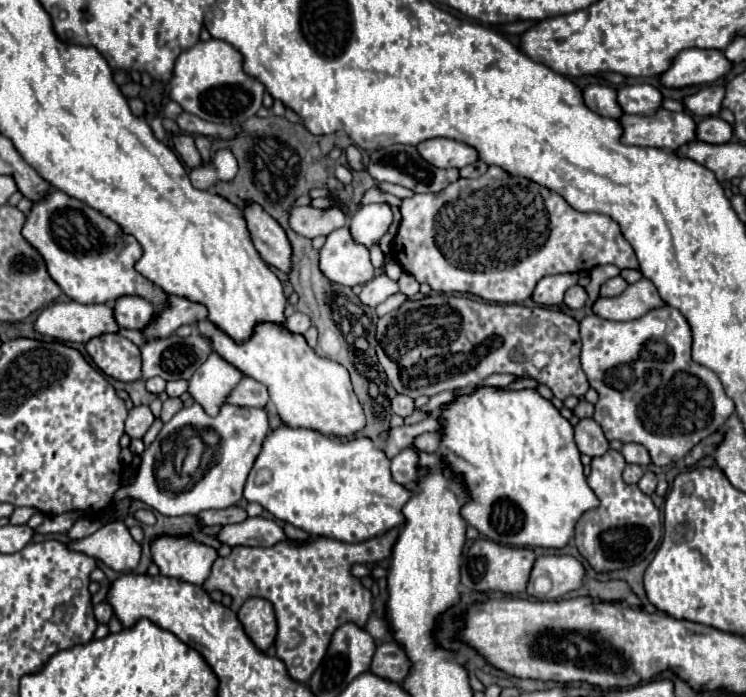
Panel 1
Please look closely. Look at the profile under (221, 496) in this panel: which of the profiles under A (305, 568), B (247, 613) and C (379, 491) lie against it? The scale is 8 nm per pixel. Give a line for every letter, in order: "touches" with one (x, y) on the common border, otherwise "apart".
A: apart
B: apart
C: touches (252, 466)

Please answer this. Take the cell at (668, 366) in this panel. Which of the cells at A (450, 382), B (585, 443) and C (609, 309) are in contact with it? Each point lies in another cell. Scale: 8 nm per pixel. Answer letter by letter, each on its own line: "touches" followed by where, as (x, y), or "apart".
A: touches (580, 358)
B: touches (601, 428)
C: touches (627, 320)

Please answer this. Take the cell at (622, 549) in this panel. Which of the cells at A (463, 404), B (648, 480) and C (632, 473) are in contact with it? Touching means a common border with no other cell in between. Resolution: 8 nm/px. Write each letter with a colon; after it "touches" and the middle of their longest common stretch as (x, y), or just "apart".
A: touches (594, 493)
B: touches (642, 490)
C: touches (623, 479)

